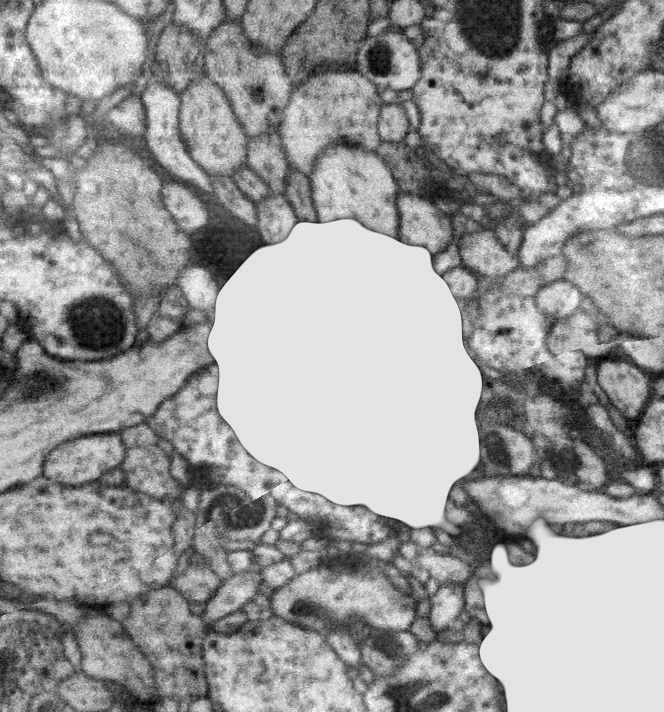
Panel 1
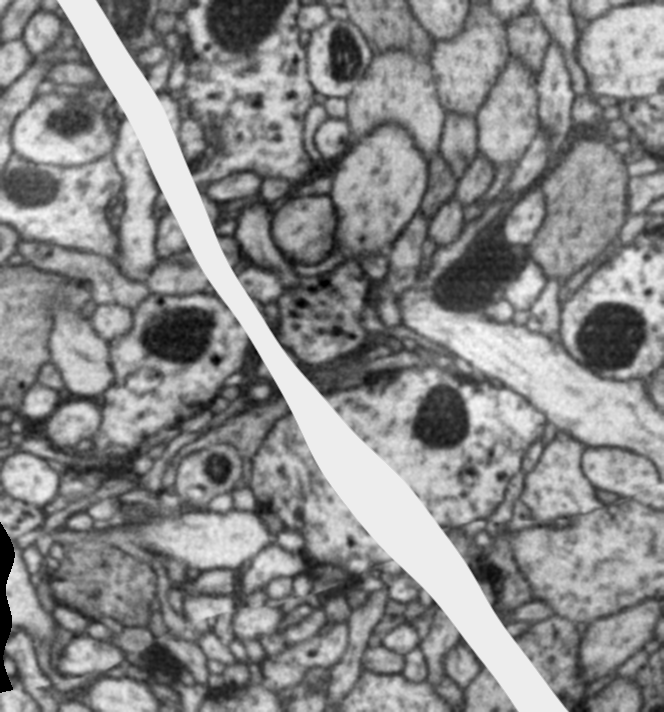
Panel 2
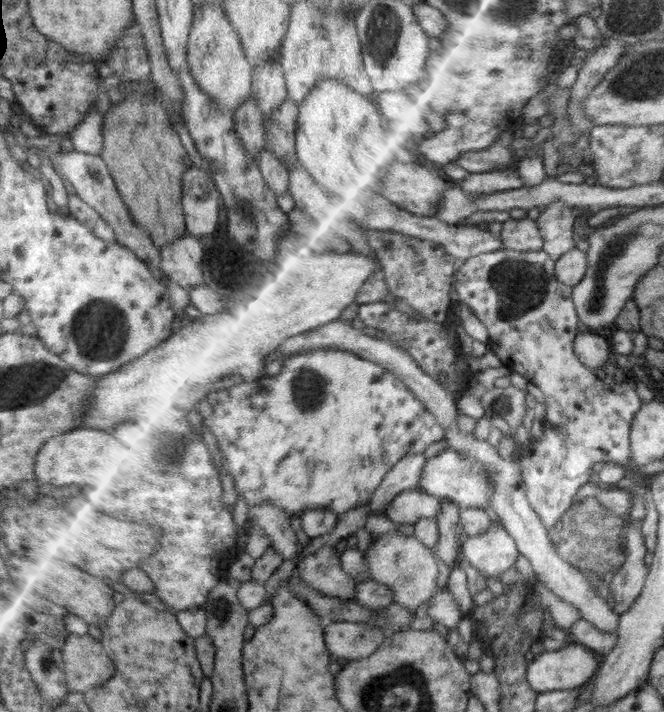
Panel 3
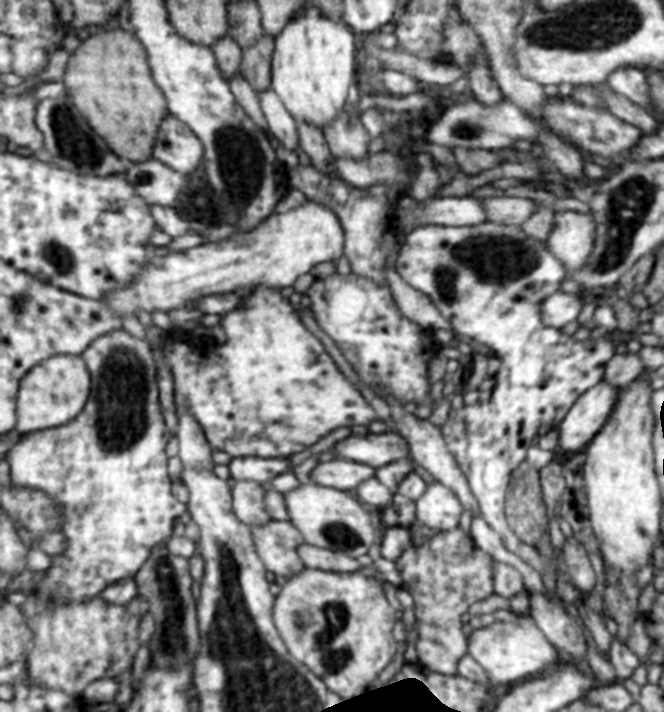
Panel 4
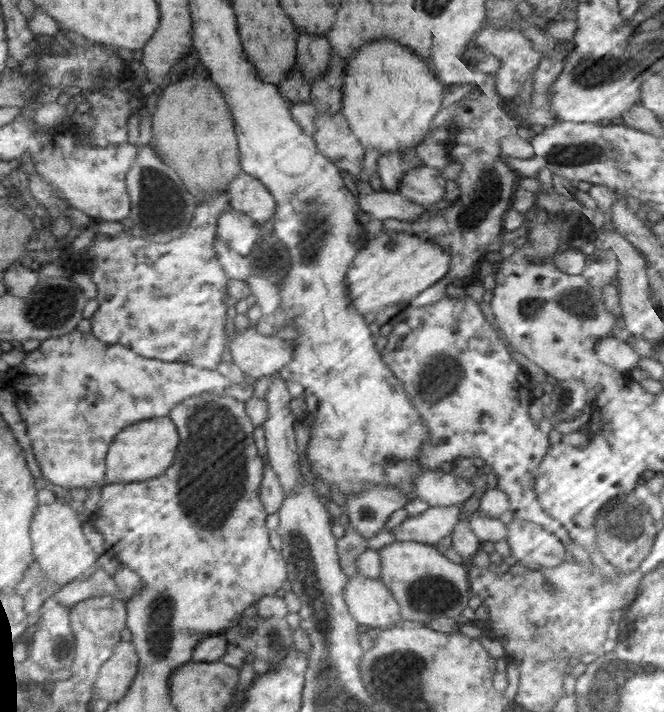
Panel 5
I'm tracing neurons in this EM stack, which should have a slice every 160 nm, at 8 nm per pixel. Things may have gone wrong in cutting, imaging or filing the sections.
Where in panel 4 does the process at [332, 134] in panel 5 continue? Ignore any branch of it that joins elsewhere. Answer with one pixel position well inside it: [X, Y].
[282, 127]

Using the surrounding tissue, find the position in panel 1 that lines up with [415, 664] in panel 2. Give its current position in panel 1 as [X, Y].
[253, 607]

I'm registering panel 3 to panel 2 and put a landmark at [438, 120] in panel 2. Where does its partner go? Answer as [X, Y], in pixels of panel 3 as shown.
[288, 98]

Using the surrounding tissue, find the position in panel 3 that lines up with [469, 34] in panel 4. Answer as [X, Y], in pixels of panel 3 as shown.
[523, 88]

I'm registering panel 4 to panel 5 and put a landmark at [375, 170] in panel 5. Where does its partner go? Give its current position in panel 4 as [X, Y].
[296, 118]

